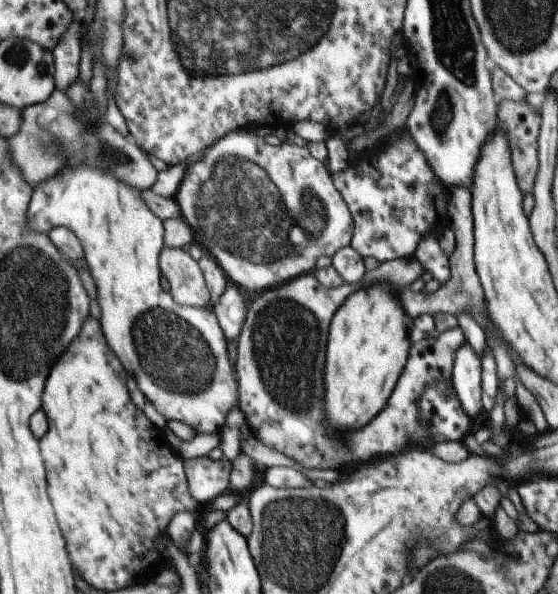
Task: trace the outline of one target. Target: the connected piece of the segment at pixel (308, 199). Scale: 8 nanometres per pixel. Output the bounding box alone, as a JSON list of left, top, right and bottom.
[172,128,353,299]

